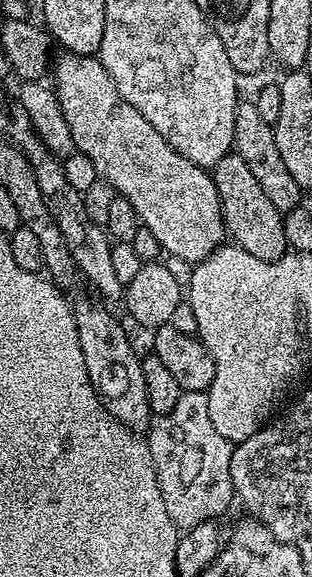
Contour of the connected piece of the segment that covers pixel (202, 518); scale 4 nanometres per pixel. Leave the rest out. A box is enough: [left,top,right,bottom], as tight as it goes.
[145,392,235,530]

